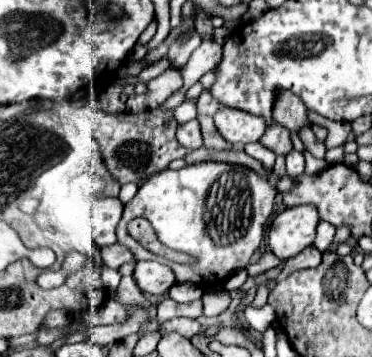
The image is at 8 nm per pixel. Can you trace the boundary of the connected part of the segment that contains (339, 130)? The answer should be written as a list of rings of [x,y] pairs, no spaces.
[[[309,111],[309,121],[315,123],[315,125],[321,125],[323,129],[327,129],[327,139],[325,139],[325,145],[331,149],[331,147],[337,147],[337,145],[343,145],[351,133],[351,125],[349,123],[333,123],[321,115],[313,115],[313,111]]]

